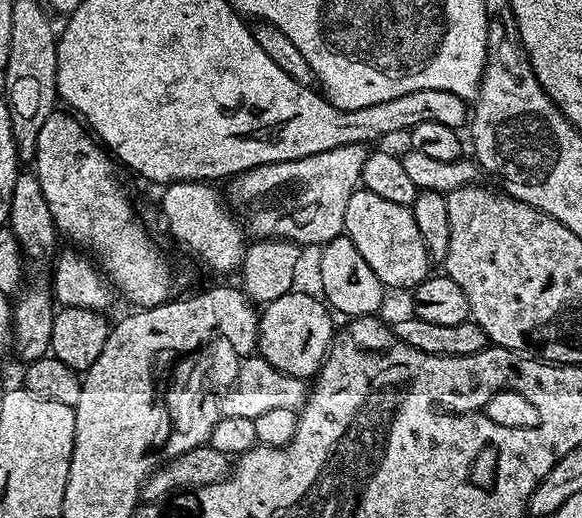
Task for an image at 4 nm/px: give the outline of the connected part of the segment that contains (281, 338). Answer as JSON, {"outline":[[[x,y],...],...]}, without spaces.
{"outline":[[[298,292],[285,293],[261,306],[256,353],[272,363],[276,371],[284,371],[284,375],[310,379],[317,374],[326,360],[330,340],[336,332],[336,324],[334,325],[335,318],[325,300],[317,296],[314,298],[310,293]]]}

